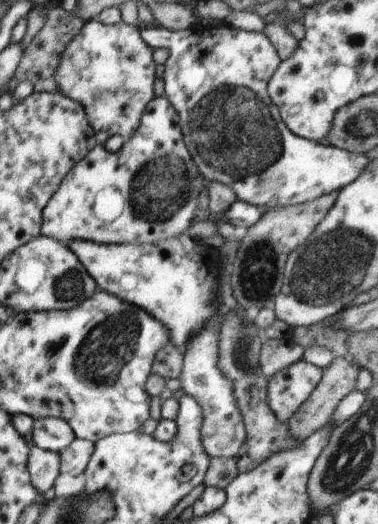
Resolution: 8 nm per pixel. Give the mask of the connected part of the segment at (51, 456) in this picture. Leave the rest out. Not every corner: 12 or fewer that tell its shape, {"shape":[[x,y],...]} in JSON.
{"shape":[[30,448],[27,470],[44,495],[60,474],[60,453]]}

